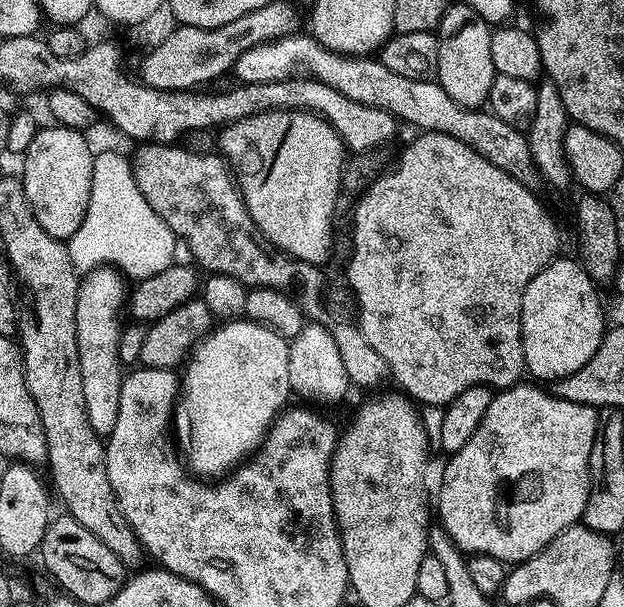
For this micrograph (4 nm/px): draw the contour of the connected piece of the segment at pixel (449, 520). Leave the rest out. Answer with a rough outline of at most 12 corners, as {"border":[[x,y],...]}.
{"border":[[497,391],[439,527],[515,566],[584,515],[597,409]]}

